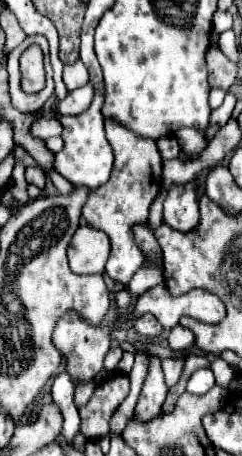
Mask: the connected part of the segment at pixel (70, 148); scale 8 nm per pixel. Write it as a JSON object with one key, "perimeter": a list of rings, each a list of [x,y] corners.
{"perimeter":[[[92,27],[82,31],[80,34],[80,51],[79,57],[83,61],[90,73],[90,81],[96,87],[96,95],[92,105],[80,113],[80,115],[60,115],[56,113],[56,107],[52,107],[52,117],[58,119],[64,127],[62,131],[62,139],[64,139],[64,149],[54,153],[54,169],[68,179],[72,185],[86,185],[88,189],[96,189],[100,185],[104,185],[110,177],[112,171],[112,163],[114,163],[114,153],[112,147],[108,145],[108,139],[104,135],[104,117],[102,117],[102,105],[104,105],[104,77],[100,73],[100,63],[98,63],[94,50],[94,34],[95,29]]]}

